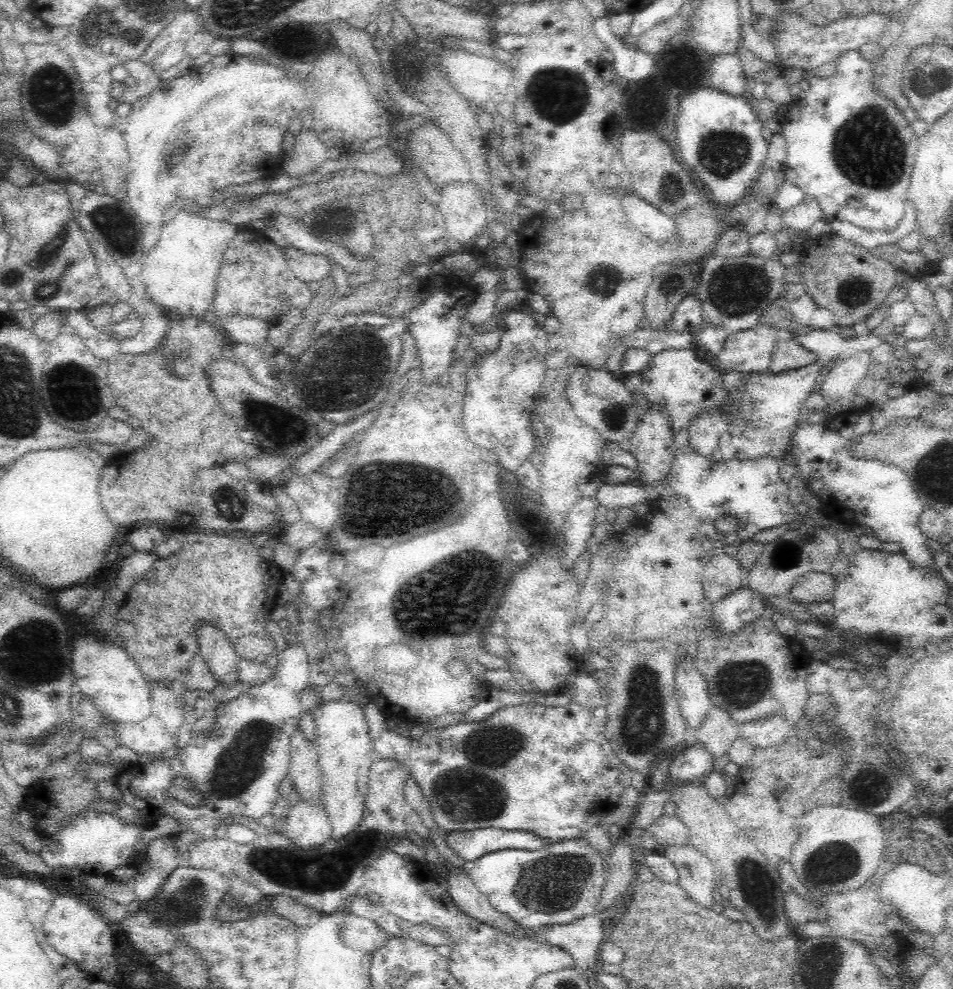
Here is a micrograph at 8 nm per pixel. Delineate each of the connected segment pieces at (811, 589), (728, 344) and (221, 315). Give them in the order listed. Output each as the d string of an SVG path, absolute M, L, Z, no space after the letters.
M809 571L797 578L789 597L796 601L804 601L806 604L831 602L834 598L836 584L837 579L830 571L826 573Z
M762 323L733 332L727 336L713 364L727 376L734 370L747 375L768 373L778 341L778 328Z
M240 229L238 236L227 246L226 254L224 254L224 262L219 270L217 287L214 292L214 300L210 309L209 317L217 320L217 324L221 326L221 320L233 316L245 316L258 318L264 322L272 324L284 314L288 314L292 308L304 309L310 304L310 298L313 297L314 287L305 283L298 284L294 278L296 275L290 270L289 264L286 262L282 249L274 246L269 239L261 232L254 232L250 229Z

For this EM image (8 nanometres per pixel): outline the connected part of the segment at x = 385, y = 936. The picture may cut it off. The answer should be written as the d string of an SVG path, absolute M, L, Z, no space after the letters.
M352 913L345 916L343 939L348 946L373 953L393 938L394 936L382 930L377 922L354 916Z

